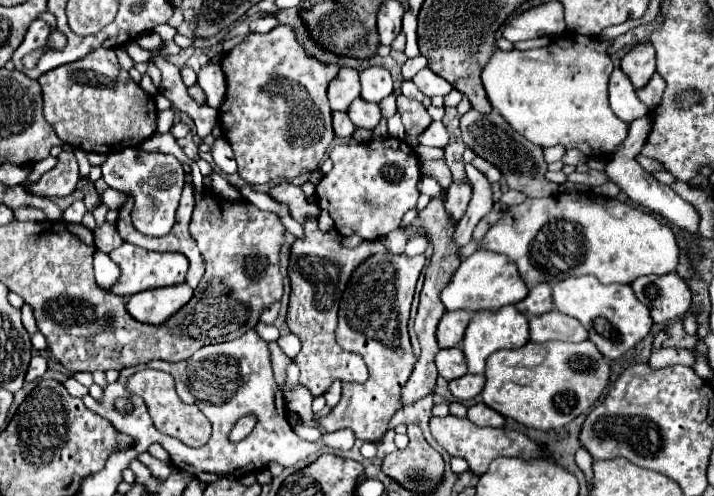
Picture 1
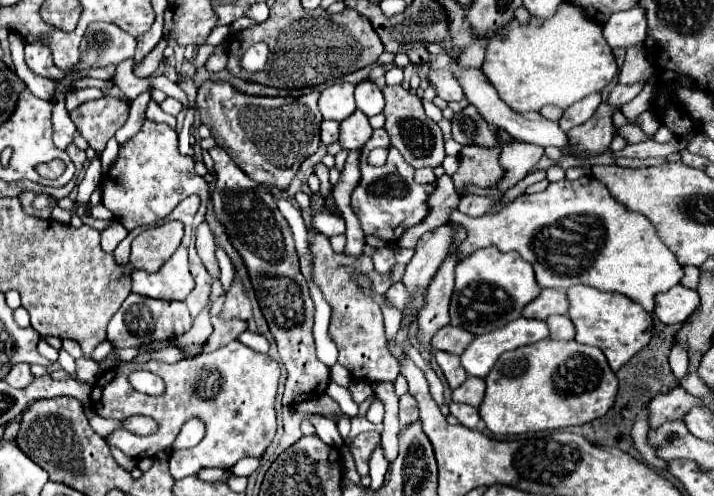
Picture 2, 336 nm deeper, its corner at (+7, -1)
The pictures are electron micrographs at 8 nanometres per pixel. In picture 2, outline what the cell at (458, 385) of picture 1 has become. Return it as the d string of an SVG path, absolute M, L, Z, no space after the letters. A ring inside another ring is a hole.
M468 377L458 389L452 391L452 401L478 407L482 403L484 391L486 391L484 379L480 379L480 377Z

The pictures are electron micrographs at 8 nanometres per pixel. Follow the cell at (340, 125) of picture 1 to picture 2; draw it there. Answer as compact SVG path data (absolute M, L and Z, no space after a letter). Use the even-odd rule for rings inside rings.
M322 121L322 143L330 145L338 141L338 123L336 121Z

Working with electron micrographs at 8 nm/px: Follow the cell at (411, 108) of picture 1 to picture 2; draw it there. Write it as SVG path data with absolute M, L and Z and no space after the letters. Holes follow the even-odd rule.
M400 85L398 87L384 87L382 93L386 99L386 107L384 107L386 125L384 125L384 129L388 131L392 145L406 157L406 161L412 167L438 167L438 165L442 165L442 159L446 157L442 133L440 133L438 125L426 117L420 97L406 91Z

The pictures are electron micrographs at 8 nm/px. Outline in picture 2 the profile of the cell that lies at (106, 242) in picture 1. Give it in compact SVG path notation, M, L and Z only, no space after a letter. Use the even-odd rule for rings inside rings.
M112 221L108 229L102 231L102 249L106 253L112 253L116 249L116 245L128 235L128 231L118 223L118 221Z

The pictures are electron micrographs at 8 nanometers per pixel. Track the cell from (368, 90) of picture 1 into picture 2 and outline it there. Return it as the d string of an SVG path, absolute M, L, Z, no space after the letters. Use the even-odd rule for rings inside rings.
M362 81L356 85L356 107L368 117L382 113L384 97L382 91L372 81Z

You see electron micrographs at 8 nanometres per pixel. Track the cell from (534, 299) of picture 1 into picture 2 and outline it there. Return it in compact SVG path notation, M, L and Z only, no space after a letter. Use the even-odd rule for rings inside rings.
M542 289L540 295L522 309L522 317L546 319L550 315L566 315L566 311L568 311L566 291Z

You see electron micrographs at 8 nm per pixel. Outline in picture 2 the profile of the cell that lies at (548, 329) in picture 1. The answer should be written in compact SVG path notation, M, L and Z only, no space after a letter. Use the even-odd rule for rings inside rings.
M552 315L552 317L548 317L546 323L550 329L550 339L556 339L556 341L574 339L574 325L566 315Z

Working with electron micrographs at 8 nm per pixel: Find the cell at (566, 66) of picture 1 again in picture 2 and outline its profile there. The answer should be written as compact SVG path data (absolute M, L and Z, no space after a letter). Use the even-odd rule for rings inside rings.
M564 1L558 13L550 19L532 17L530 25L520 25L518 21L512 21L504 31L506 31L504 35L496 35L488 41L482 71L500 93L500 99L516 113L540 111L544 105L556 105L560 109L568 109L586 95L606 87L618 73L614 53L602 35L602 27L598 23L588 21L584 13L568 1Z

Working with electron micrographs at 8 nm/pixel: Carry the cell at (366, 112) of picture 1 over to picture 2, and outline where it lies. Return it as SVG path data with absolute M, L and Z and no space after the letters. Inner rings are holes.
M358 109L340 123L340 145L348 151L364 147L370 135L372 135L372 127L368 123L368 117Z

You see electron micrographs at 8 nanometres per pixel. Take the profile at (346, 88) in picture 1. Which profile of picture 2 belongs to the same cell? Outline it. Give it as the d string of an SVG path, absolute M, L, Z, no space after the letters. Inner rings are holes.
M334 83L328 85L320 95L320 111L324 119L342 121L356 111L354 105L354 85L352 83Z

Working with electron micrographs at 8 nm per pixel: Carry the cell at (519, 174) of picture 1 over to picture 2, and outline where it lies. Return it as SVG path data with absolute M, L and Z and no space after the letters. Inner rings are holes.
M468 105L464 111L452 117L452 139L460 145L480 145L496 147L496 133L480 117L480 111L474 105Z

